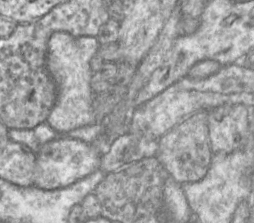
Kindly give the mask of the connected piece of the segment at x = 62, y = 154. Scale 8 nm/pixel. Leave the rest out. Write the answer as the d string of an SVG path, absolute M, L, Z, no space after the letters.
M76 139L52 140L37 154L34 185L44 190L67 187L98 170L101 159L92 144Z

